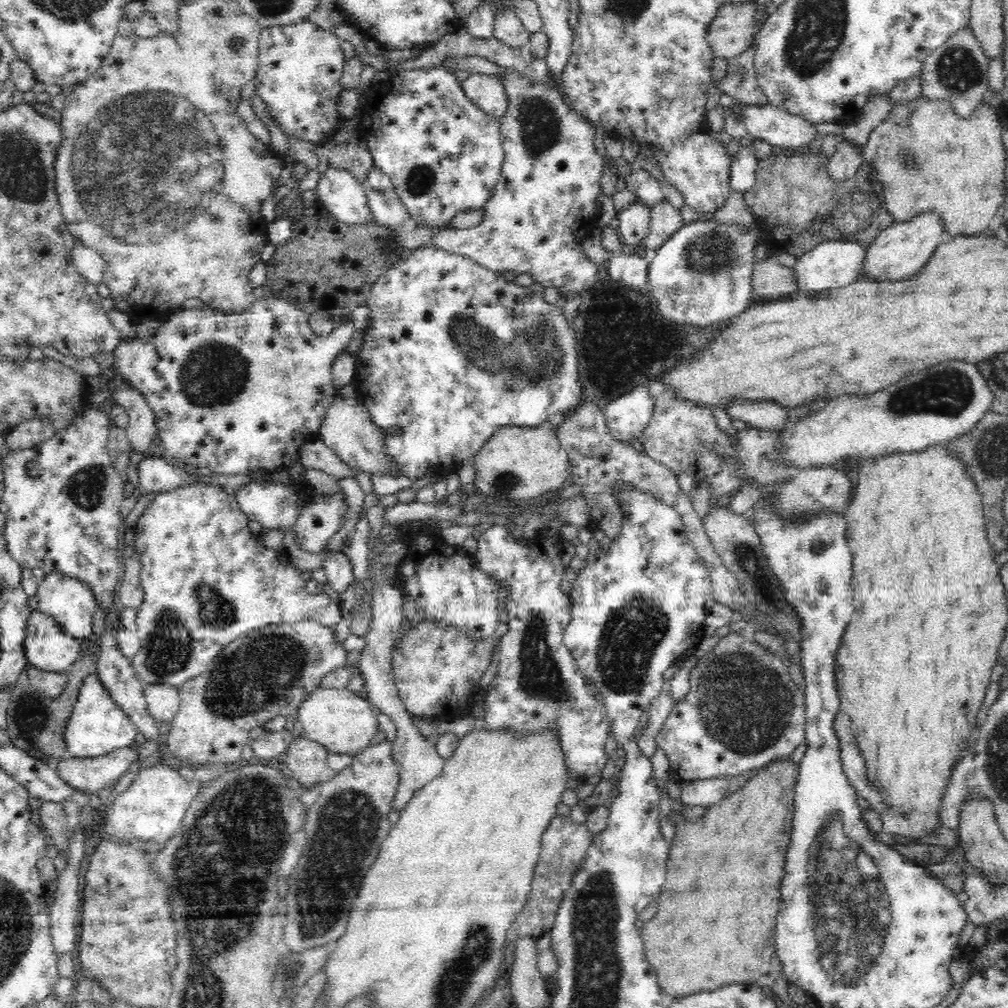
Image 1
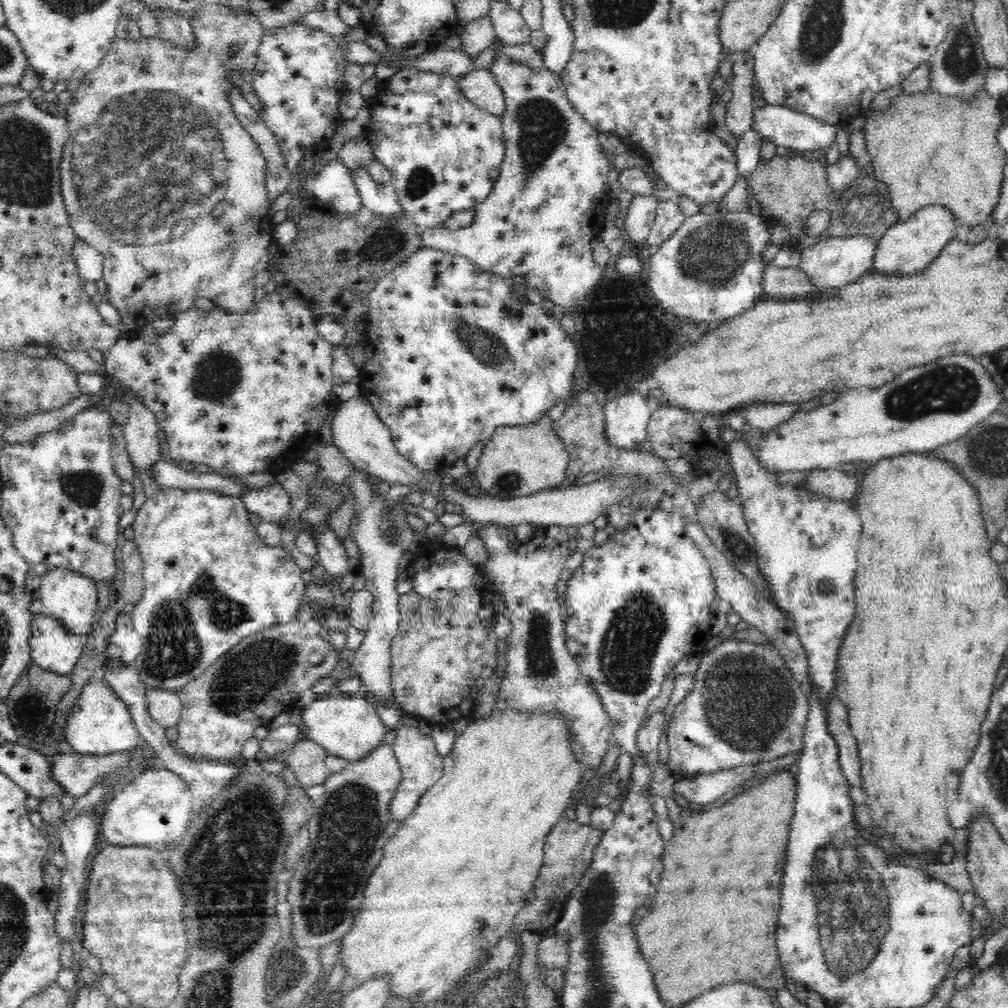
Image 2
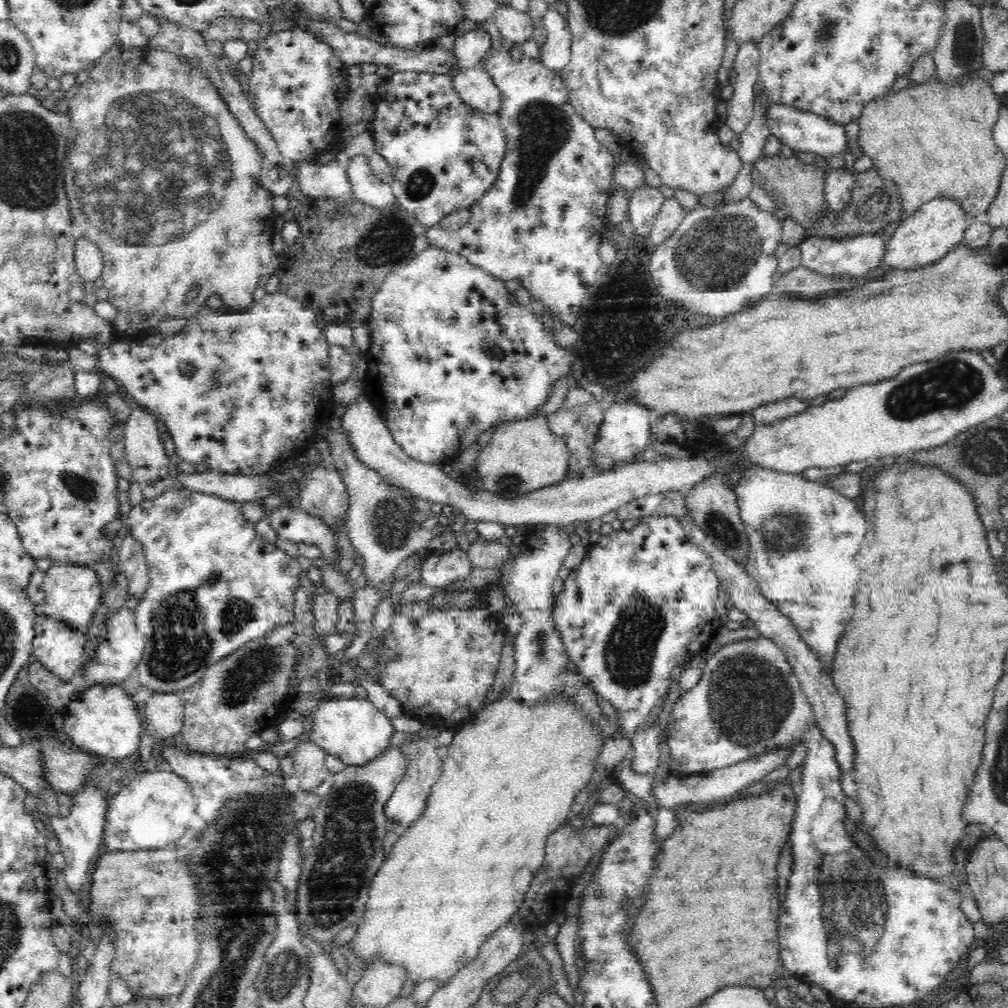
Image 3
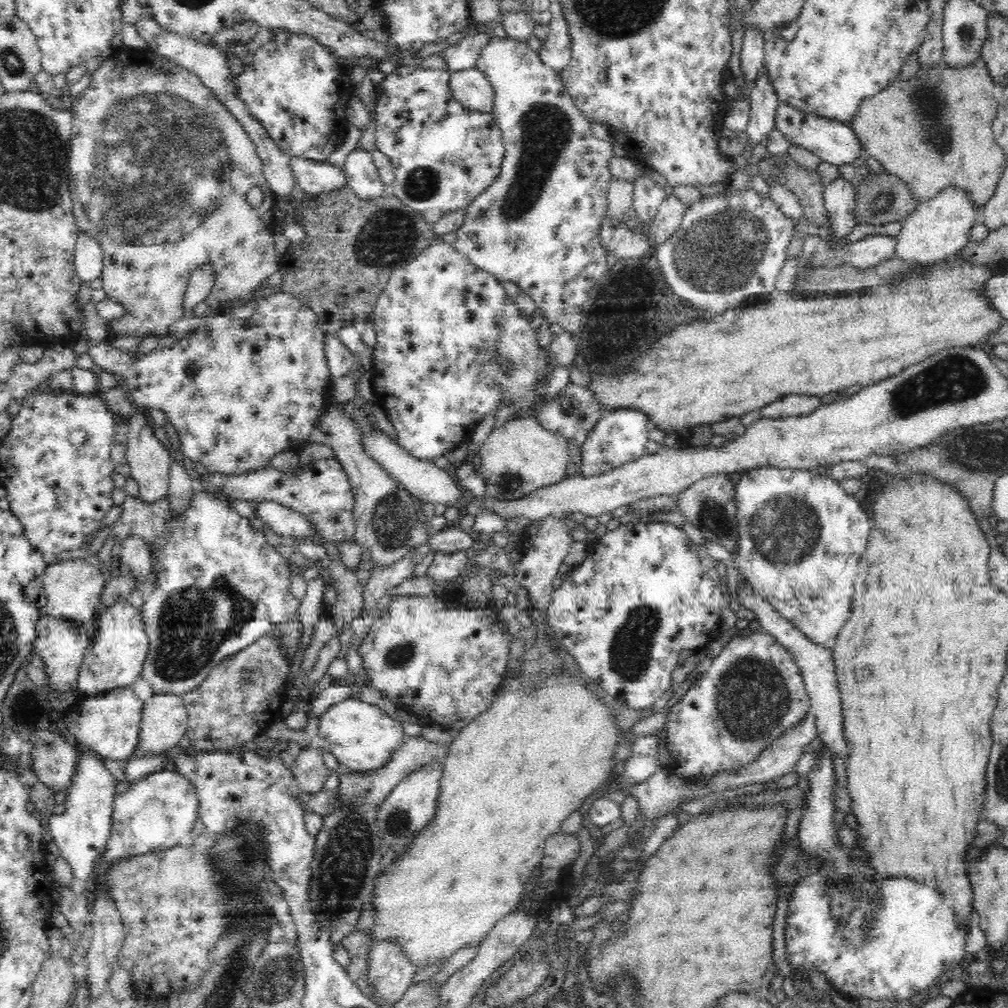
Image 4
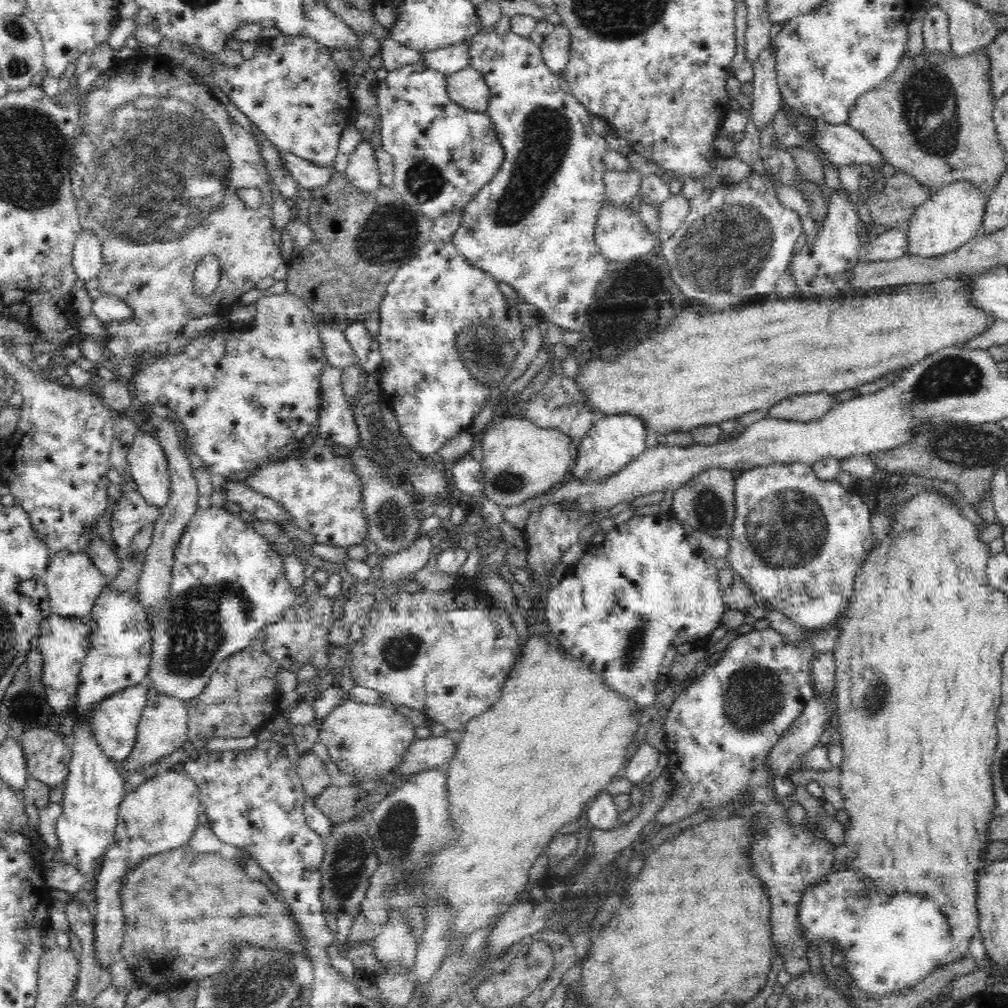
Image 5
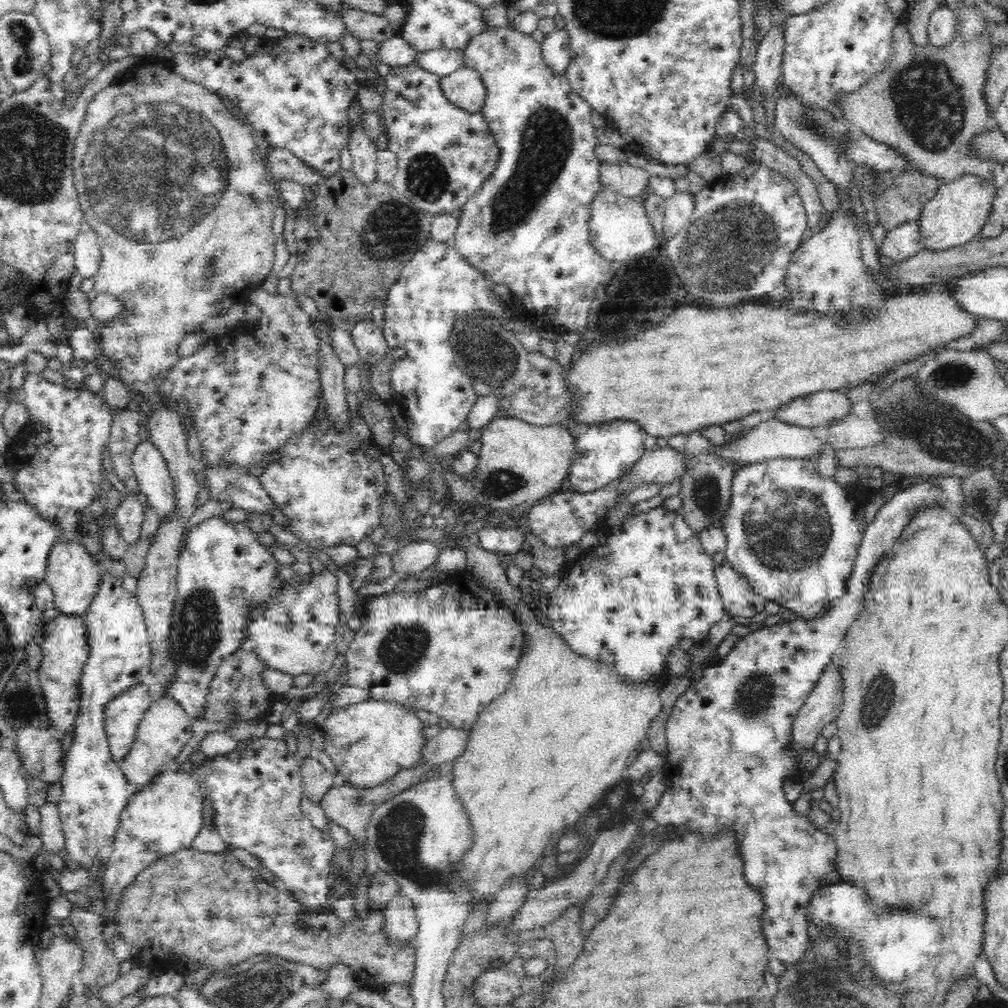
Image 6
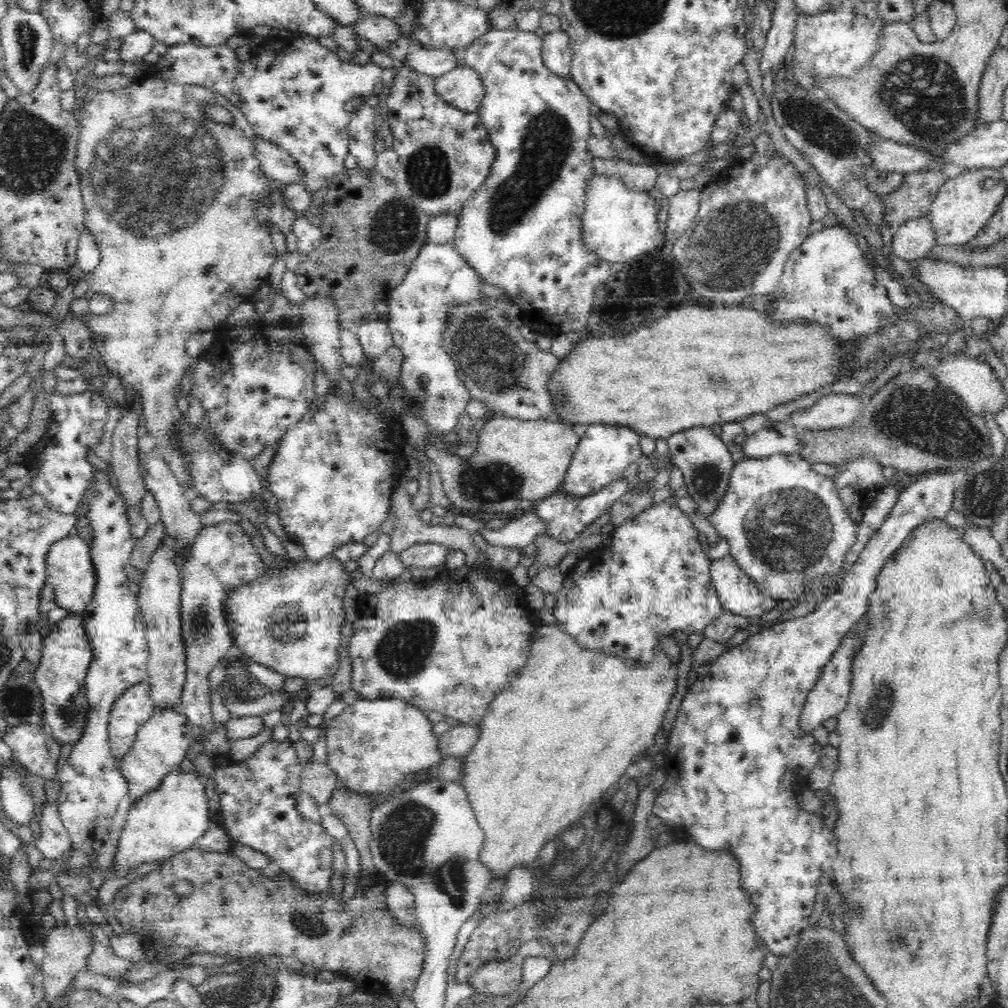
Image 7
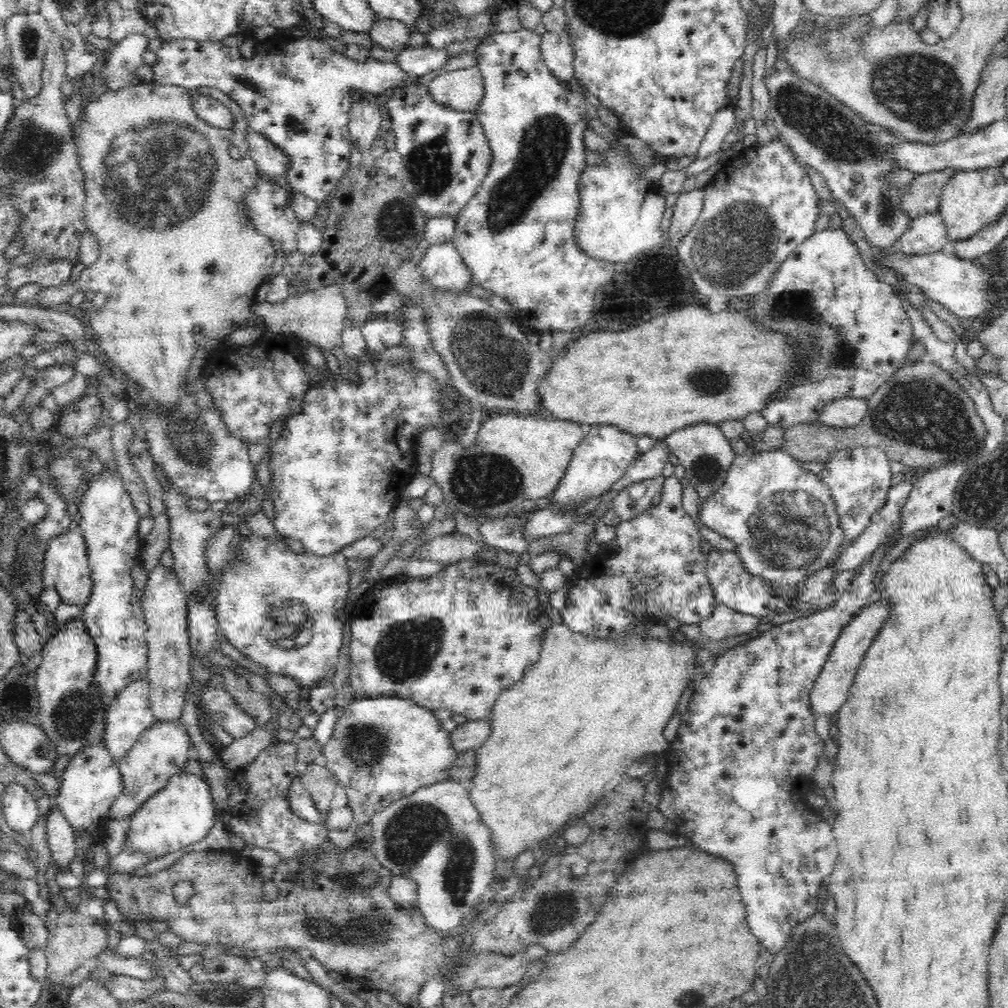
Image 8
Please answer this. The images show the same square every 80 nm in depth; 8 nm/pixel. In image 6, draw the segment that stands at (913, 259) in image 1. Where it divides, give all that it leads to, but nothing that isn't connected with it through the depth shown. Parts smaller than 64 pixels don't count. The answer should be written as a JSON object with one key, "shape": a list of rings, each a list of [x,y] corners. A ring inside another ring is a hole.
{"shape":[[[965,174],[951,181],[943,182],[932,200],[924,206],[919,218],[926,236],[924,249],[942,250],[963,245],[980,234],[999,193],[996,178],[979,174]]]}

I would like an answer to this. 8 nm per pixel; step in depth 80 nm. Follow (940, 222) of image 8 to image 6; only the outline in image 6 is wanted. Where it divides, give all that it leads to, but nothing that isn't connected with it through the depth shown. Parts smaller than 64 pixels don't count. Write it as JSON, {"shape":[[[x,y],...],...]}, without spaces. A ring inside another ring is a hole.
{"shape":[[[908,221],[887,231],[877,250],[880,258],[885,254],[893,261],[902,261],[922,252],[924,242],[926,242],[926,236],[923,234],[923,226],[920,222]]]}

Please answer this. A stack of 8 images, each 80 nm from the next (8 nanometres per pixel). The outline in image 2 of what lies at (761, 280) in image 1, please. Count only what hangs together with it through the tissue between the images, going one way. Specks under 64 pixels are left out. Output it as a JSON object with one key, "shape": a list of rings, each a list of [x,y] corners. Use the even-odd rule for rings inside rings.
{"shape":[[[768,264],[764,274],[764,293],[768,296],[775,294],[784,298],[806,299],[821,294],[826,288],[820,288],[812,283],[812,277],[797,267],[777,267]]]}

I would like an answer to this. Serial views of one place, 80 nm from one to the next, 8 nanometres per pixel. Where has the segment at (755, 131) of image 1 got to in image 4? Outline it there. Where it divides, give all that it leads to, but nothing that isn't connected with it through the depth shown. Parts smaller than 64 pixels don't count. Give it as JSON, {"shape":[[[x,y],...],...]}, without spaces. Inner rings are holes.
{"shape":[[[780,102],[778,110],[776,110],[775,127],[783,134],[791,138],[792,144],[806,148],[810,152],[814,152],[816,156],[820,156],[823,161],[830,162],[836,166],[842,164],[852,164],[854,160],[860,158],[868,158],[866,149],[862,145],[862,140],[858,134],[852,130],[849,125],[841,124],[840,122],[829,121],[826,118],[804,114],[796,110],[792,105]]]}

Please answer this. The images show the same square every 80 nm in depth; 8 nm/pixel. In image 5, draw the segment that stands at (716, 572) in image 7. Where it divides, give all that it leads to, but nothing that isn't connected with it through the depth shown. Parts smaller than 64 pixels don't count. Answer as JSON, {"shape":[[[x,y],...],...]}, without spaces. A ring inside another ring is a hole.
{"shape":[[[728,565],[718,571],[718,580],[725,608],[742,612],[744,616],[757,608],[758,597],[752,592],[748,583]]]}

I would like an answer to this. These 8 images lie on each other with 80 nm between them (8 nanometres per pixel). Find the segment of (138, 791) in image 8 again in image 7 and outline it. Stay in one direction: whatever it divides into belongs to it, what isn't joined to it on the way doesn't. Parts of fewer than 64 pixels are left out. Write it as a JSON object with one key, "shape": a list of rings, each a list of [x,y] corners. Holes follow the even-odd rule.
{"shape":[[[155,708],[150,720],[140,726],[132,748],[120,763],[123,777],[128,785],[124,797],[130,800],[131,808],[144,797],[144,794],[158,790],[168,774],[182,771],[181,764],[186,760],[188,748],[192,746],[193,730],[194,726],[179,709],[158,710]]]}

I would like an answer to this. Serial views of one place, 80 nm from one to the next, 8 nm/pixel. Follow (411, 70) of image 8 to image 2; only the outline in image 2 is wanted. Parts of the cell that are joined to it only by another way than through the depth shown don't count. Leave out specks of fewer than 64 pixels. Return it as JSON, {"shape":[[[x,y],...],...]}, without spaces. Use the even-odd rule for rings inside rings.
{"shape":[[[488,16],[466,22],[465,31],[460,36],[458,50],[470,60],[475,60],[496,41],[495,30]]]}

